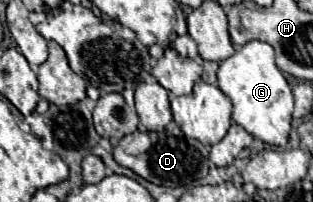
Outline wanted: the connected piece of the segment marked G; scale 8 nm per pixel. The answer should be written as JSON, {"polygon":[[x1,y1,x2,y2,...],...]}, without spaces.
{"polygon":[[249,41,235,51,229,59,219,65,217,71,219,89,231,99,233,121,241,125,253,139,263,143,285,147,289,137,291,113,293,113,293,93,283,73,275,65,275,55,271,45,263,41]]}

